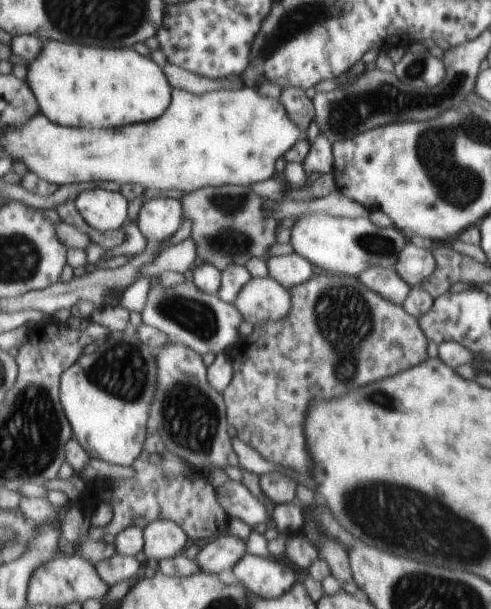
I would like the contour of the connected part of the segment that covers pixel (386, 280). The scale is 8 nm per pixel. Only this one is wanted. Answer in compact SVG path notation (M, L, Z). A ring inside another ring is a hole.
M373 265L367 269L363 269L363 272L357 276L361 282L364 283L373 293L385 297L387 301L391 303L397 303L401 306L403 297L407 297L409 293L409 285L405 281L401 281L397 277L395 270L390 267L377 267Z

